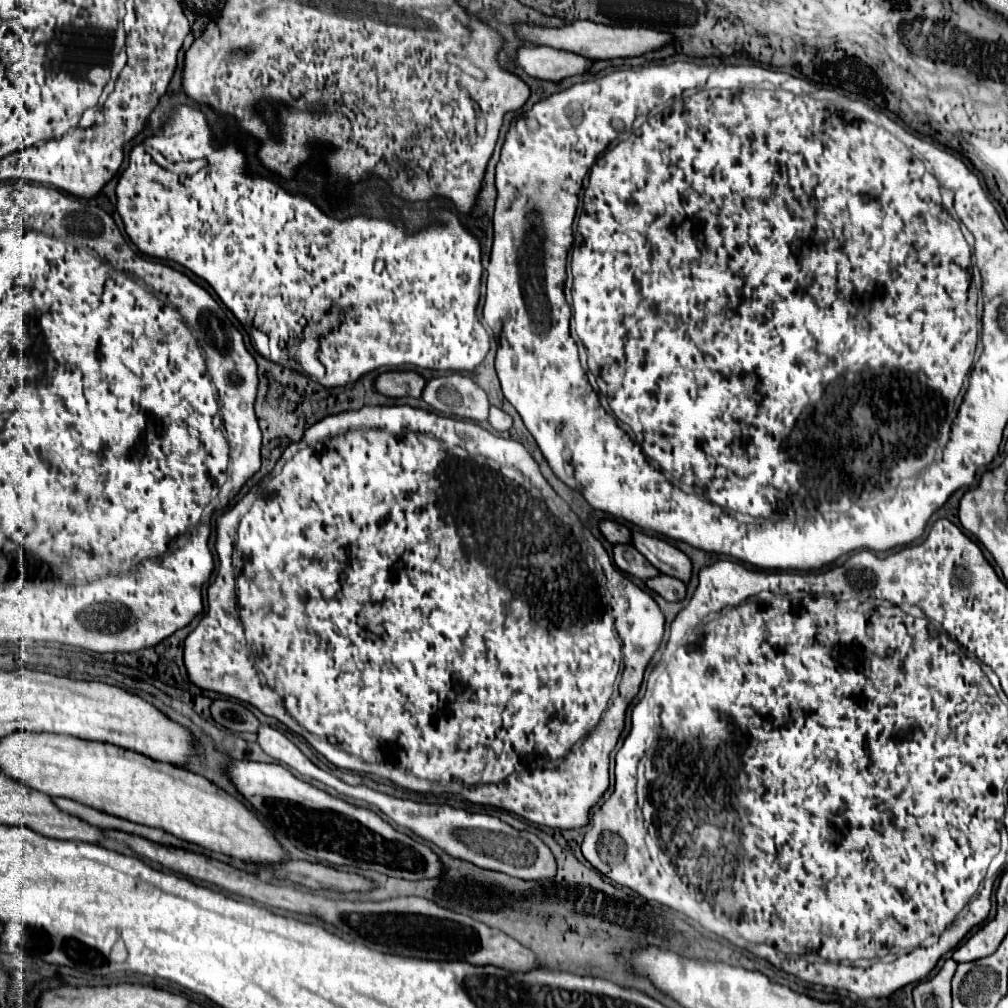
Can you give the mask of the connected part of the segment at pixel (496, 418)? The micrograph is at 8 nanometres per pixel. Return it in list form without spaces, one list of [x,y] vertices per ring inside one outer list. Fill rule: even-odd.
[[[497,407],[489,409],[489,419],[487,421],[495,431],[507,431],[511,427],[511,423],[513,423],[513,419],[505,411],[501,411]]]

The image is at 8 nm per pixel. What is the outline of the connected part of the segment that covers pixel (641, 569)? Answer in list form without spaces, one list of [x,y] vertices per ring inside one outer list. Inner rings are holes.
[[[621,543],[613,545],[613,561],[621,571],[639,577],[643,581],[653,575],[659,575],[659,571],[633,545],[621,545]]]

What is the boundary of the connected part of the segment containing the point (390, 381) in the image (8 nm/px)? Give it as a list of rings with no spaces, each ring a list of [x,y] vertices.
[[[385,371],[375,379],[375,391],[385,397],[421,397],[425,379],[415,371]]]

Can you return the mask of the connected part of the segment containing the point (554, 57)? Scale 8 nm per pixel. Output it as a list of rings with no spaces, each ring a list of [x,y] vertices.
[[[519,47],[513,55],[513,63],[531,77],[561,81],[587,71],[593,61],[551,47]]]

